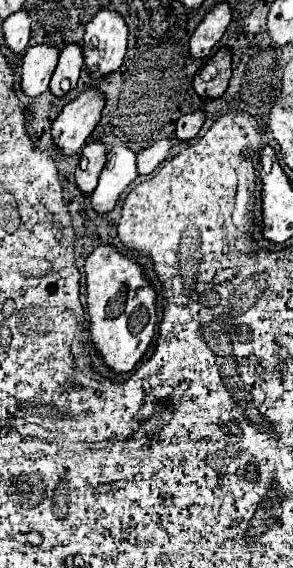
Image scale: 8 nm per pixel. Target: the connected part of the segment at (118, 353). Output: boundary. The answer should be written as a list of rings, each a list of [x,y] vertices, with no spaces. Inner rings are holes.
[[[115,246],[95,248],[85,262],[89,332],[103,364],[117,374],[127,374],[145,354],[155,332],[155,290],[145,270],[131,258],[119,254]]]

